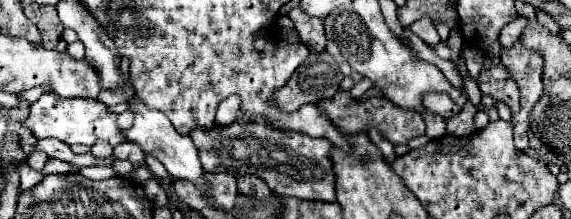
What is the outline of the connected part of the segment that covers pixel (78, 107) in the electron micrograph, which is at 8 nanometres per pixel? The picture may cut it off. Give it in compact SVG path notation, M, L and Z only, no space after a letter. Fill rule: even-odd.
M43 93L33 105L31 113L25 119L25 125L33 131L37 139L45 137L55 137L65 141L67 145L73 143L83 143L83 145L93 145L97 141L105 141L111 147L127 141L123 131L117 127L117 113L113 113L105 103L97 99L59 99L57 95Z

